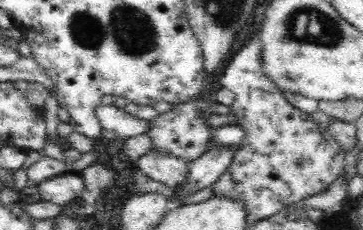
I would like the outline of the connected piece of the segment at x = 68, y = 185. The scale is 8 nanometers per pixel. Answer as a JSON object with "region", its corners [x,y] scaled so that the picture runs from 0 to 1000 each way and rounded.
{"region":[[[185,748],[105,796],[113,870],[146,878],[157,896],[185,891],[185,878],[215,861],[231,817],[234,796],[218,757]]]}

